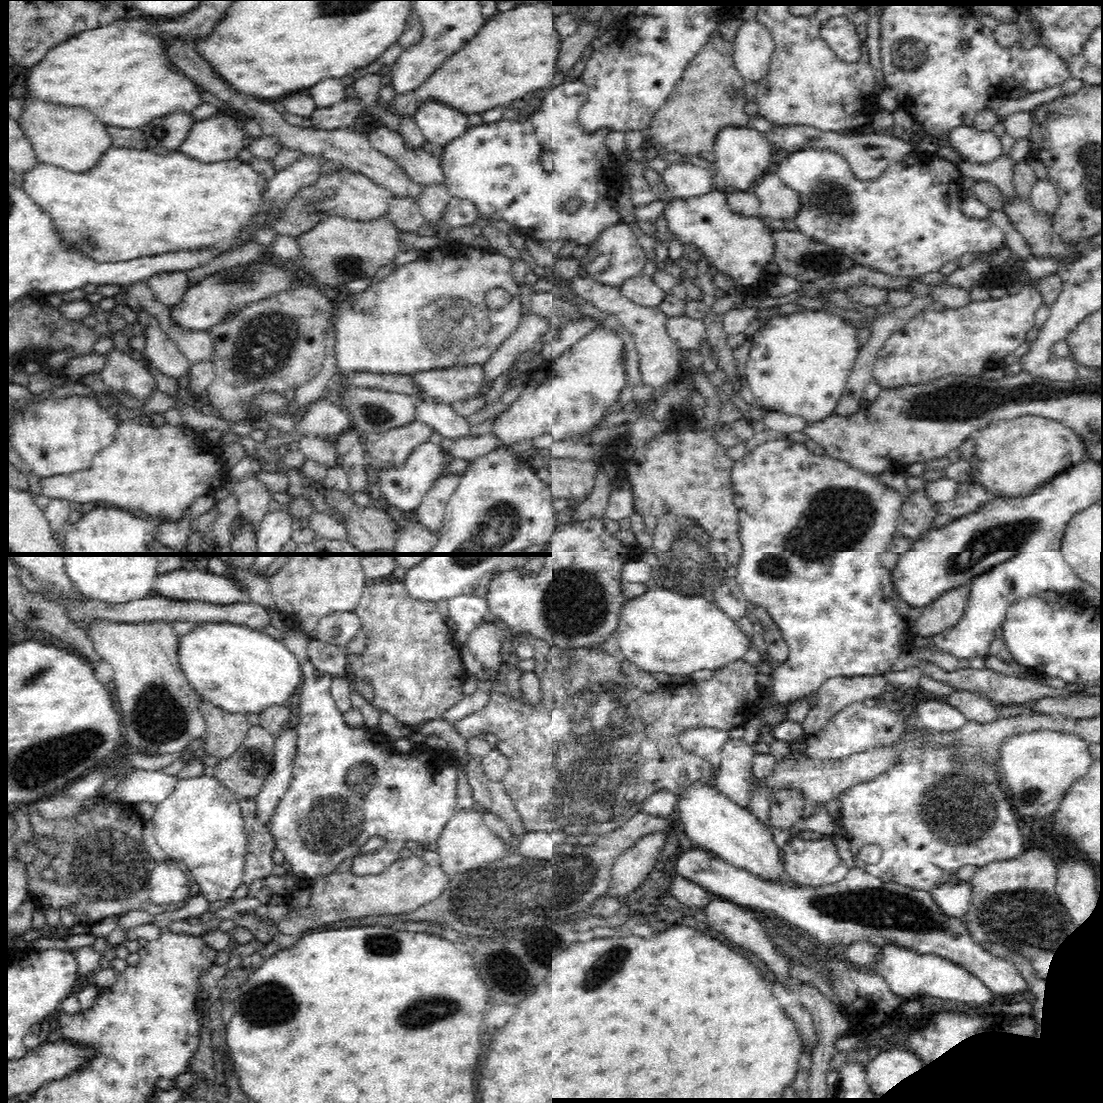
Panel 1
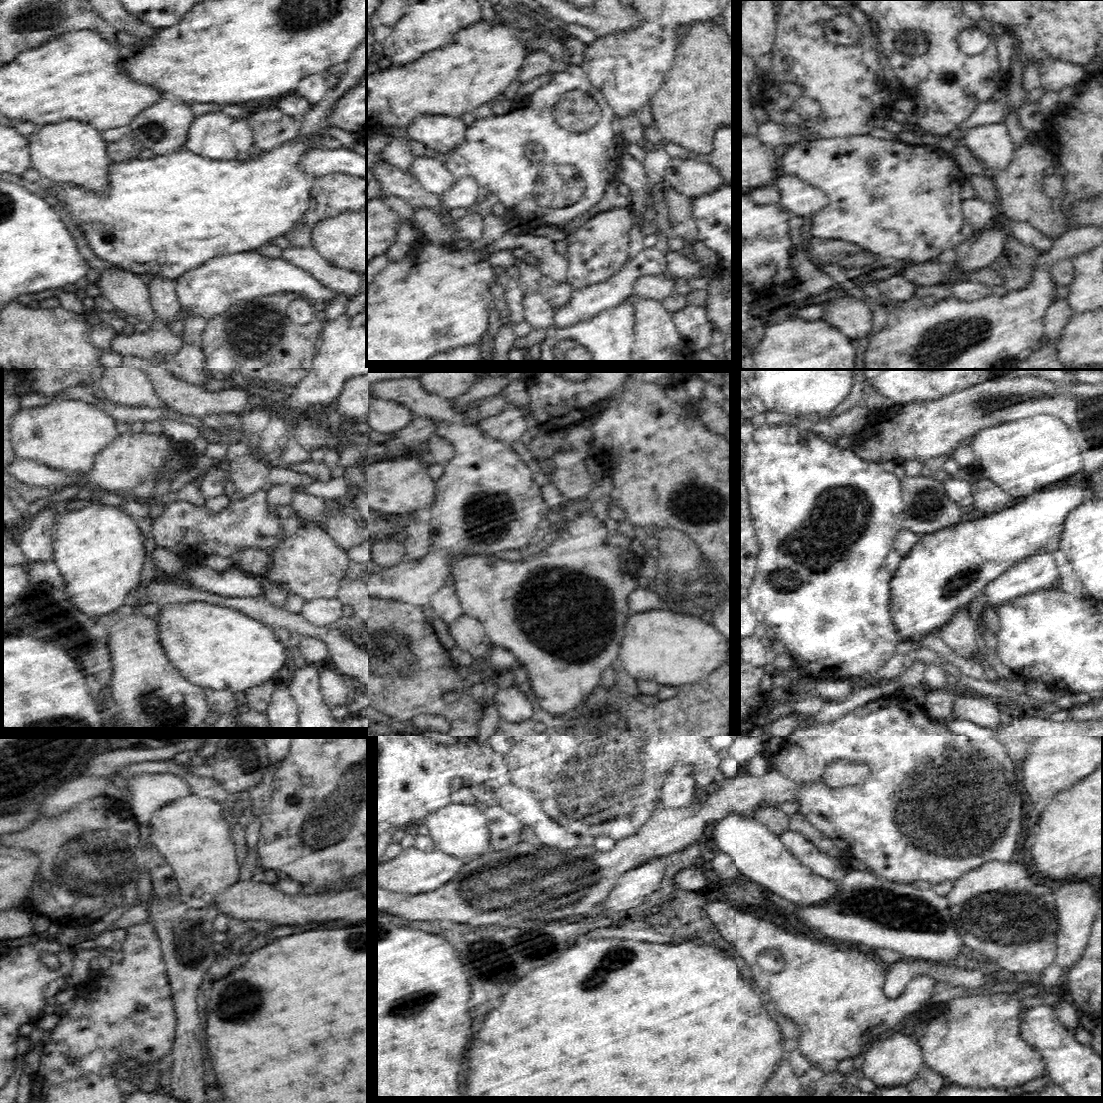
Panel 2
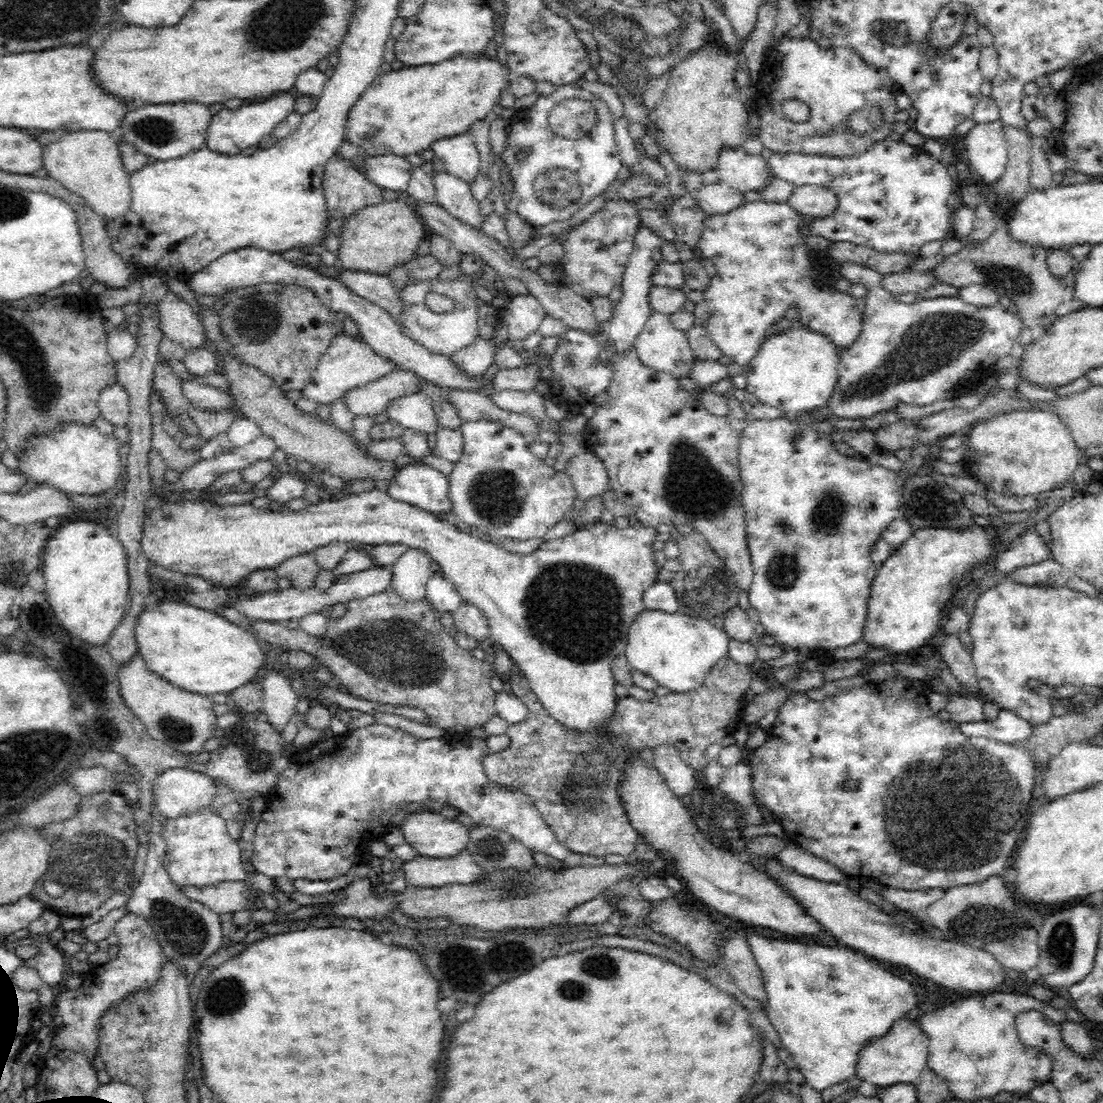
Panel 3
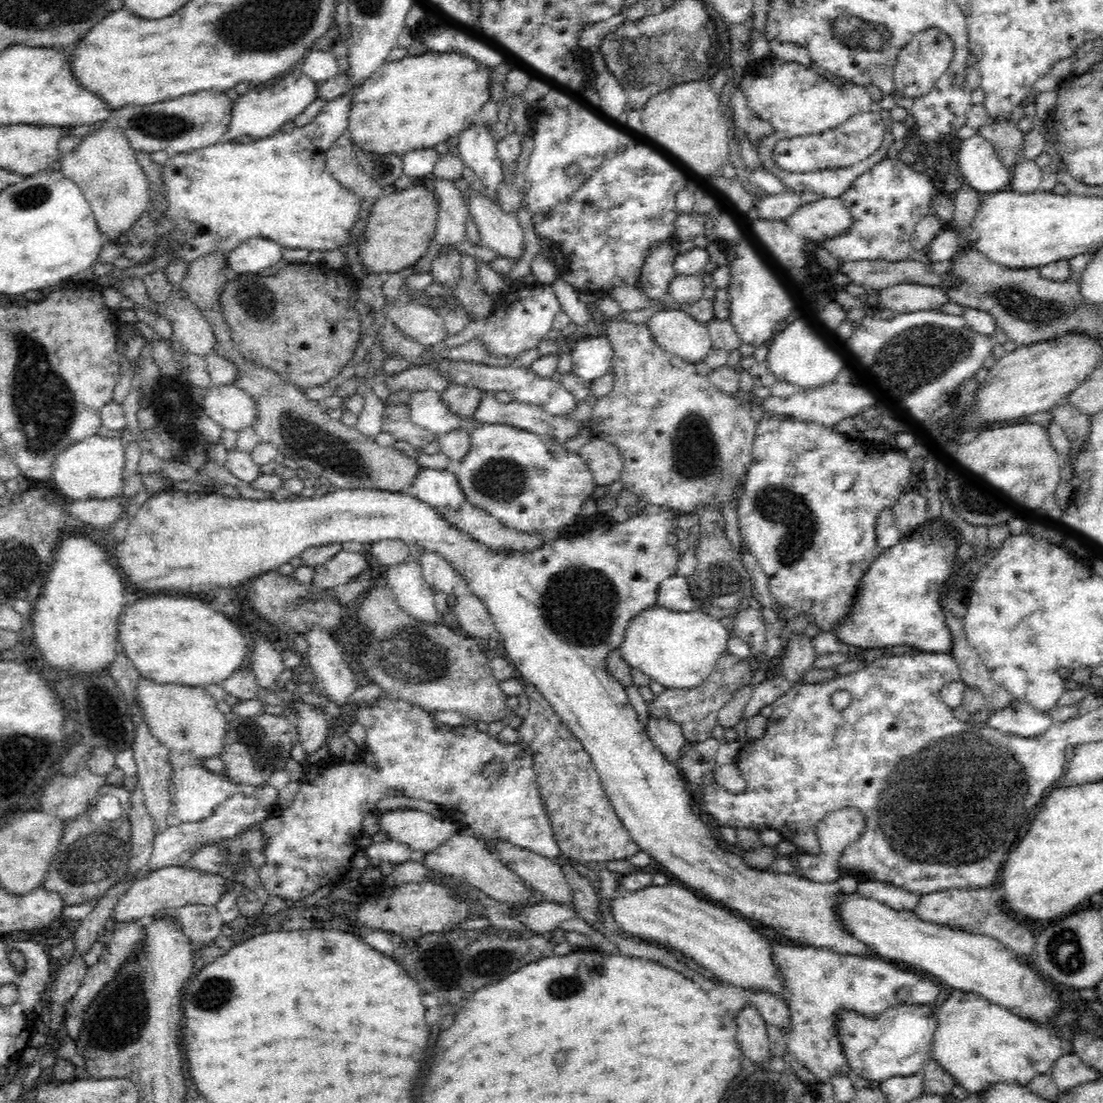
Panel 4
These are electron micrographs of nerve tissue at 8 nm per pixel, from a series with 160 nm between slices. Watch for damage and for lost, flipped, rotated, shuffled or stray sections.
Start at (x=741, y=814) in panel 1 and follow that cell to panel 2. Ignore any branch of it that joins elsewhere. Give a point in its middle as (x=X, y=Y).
(x=760, y=855)

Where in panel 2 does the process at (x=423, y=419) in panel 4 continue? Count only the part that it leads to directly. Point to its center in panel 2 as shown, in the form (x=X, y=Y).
(x=385, y=416)

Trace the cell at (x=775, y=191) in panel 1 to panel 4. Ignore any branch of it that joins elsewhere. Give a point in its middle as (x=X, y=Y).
(x=828, y=218)

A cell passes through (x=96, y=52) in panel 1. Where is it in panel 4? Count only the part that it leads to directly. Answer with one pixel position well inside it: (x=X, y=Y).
(x=20, y=87)

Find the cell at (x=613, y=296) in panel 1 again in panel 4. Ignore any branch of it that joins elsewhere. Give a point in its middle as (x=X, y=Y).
(x=679, y=333)

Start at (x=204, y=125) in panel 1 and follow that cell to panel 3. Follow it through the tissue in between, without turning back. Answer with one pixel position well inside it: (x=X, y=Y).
(x=232, y=132)

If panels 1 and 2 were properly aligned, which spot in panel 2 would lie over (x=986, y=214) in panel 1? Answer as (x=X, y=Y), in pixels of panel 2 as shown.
(x=995, y=208)

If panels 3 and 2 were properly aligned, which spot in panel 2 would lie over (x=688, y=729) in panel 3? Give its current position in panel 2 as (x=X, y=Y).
(x=681, y=734)

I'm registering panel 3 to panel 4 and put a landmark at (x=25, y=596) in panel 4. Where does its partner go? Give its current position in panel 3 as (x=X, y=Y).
(x=24, y=598)

